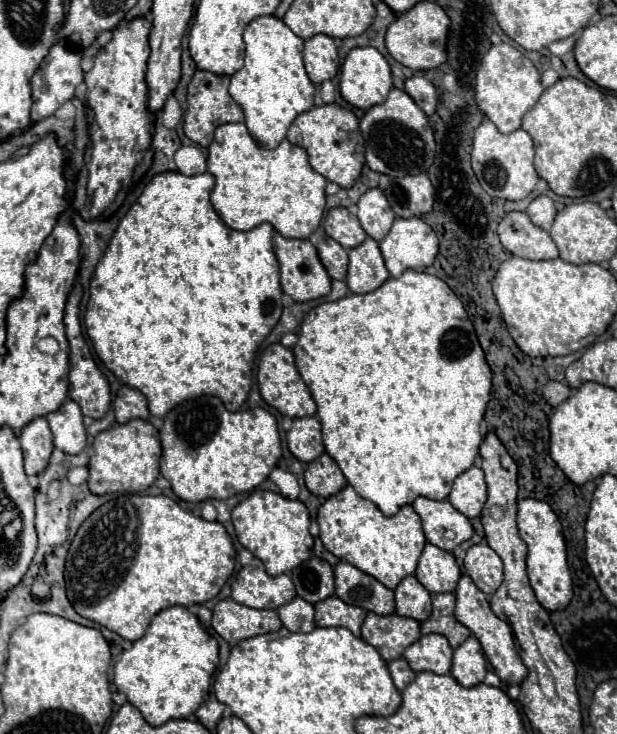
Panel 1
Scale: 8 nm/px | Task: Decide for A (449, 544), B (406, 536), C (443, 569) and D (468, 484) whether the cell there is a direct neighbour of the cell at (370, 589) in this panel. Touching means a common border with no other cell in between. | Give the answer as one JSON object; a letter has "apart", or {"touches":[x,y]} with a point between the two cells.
{"A":"apart","B":{"touches":[366,573]},"C":"apart","D":"apart"}

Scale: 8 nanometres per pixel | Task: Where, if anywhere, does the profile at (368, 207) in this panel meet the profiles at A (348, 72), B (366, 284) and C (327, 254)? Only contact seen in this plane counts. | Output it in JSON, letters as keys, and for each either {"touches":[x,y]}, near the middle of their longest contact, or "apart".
{"A":"apart","B":{"touches":[373,239]},"C":"apart"}

